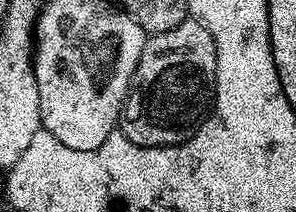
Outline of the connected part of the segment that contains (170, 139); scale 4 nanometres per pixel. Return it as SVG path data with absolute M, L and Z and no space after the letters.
M186 20L148 39L125 98L120 133L140 146L179 146L198 130L213 104L217 84L215 40L203 24Z

